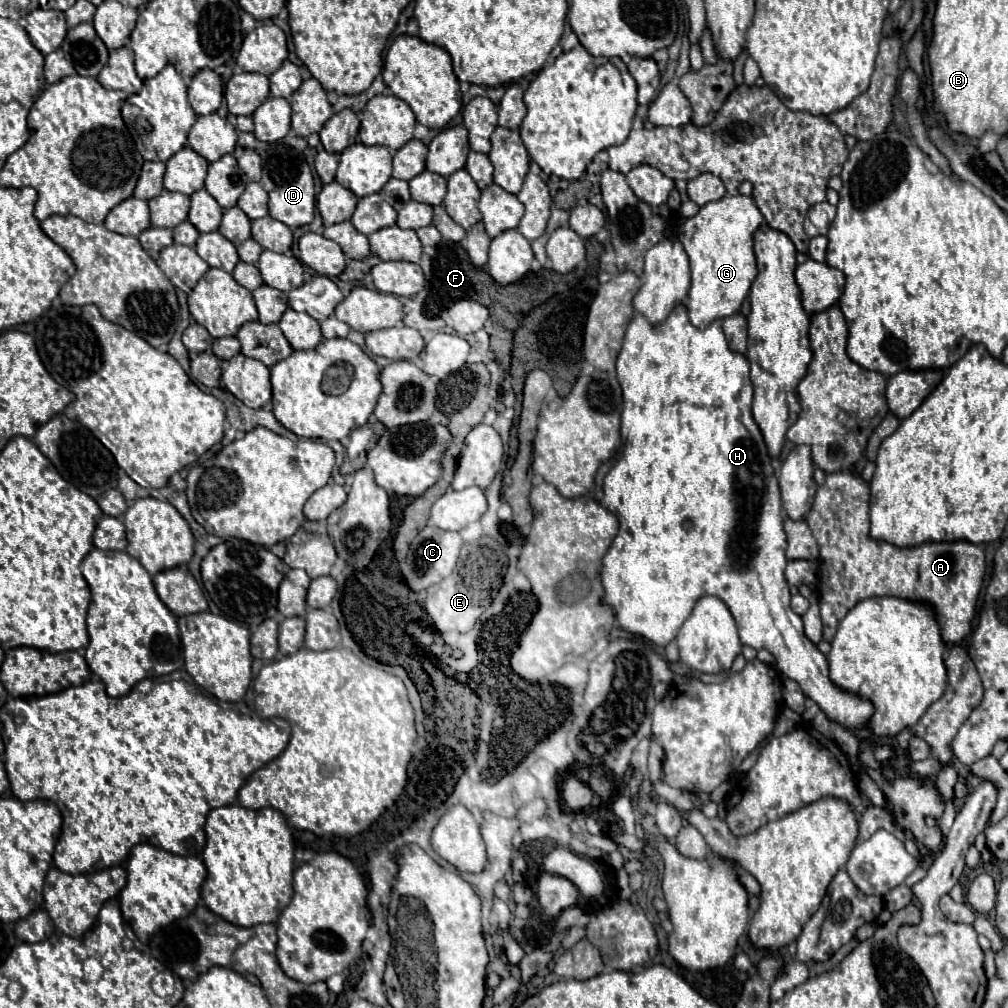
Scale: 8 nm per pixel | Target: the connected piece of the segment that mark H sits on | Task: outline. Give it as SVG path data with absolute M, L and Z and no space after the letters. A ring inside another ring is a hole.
M678 305L670 317L652 327L642 315L634 315L632 323L628 325L628 331L624 335L624 343L622 349L618 353L618 361L616 361L616 369L618 369L618 381L622 387L622 451L620 457L610 465L604 481L602 481L602 489L604 489L604 503L606 507L616 515L618 513L618 535L614 537L608 553L602 559L602 571L600 571L600 579L602 579L602 587L604 587L604 597L602 601L606 605L610 605L614 609L614 617L616 623L632 633L632 635L640 635L648 641L652 641L658 647L666 647L670 641L674 641L674 637L678 635L678 629L682 627L682 623L686 621L686 617L690 617L694 605L698 603L698 599L706 597L706 595L714 595L720 601L726 603L726 607L730 609L738 633L740 633L740 641L748 647L754 649L768 649L778 663L778 671L784 677L790 677L792 681L796 681L800 685L800 689L814 699L820 709L828 715L828 719L850 727L858 737L870 737L870 729L866 727L866 721L870 719L870 715L874 713L874 707L870 701L860 699L852 693L846 693L842 689L838 689L830 679L828 679L828 661L826 657L816 649L816 645L812 645L808 641L808 637L804 635L802 629L802 617L796 615L790 609L790 591L788 591L788 583L784 579L784 567L786 567L786 535L782 531L782 503L780 503L780 489L778 489L778 481L774 475L774 467L772 467L772 457L768 453L768 447L764 443L764 437L760 433L760 427L756 425L754 417L752 417L752 381L750 381L750 366L746 357L740 353L730 351L726 337L722 333L722 323L714 321L710 327L706 327L704 331L696 329L690 325L688 315L686 315L686 307Z

